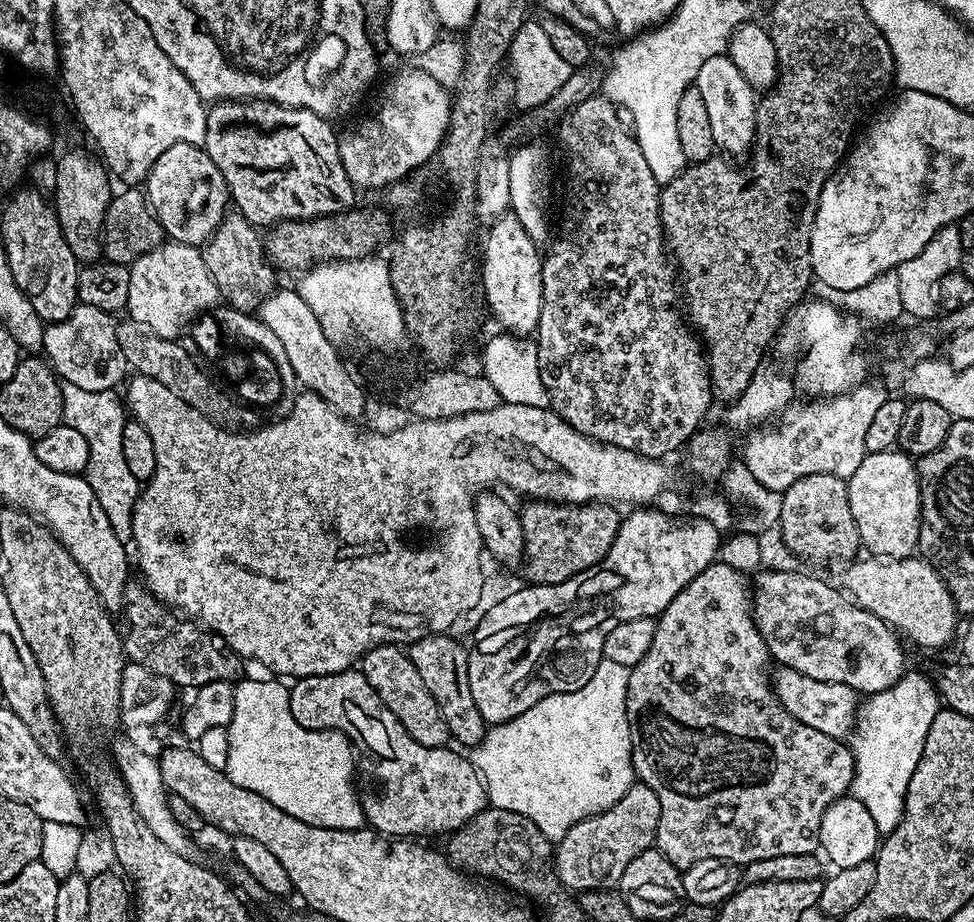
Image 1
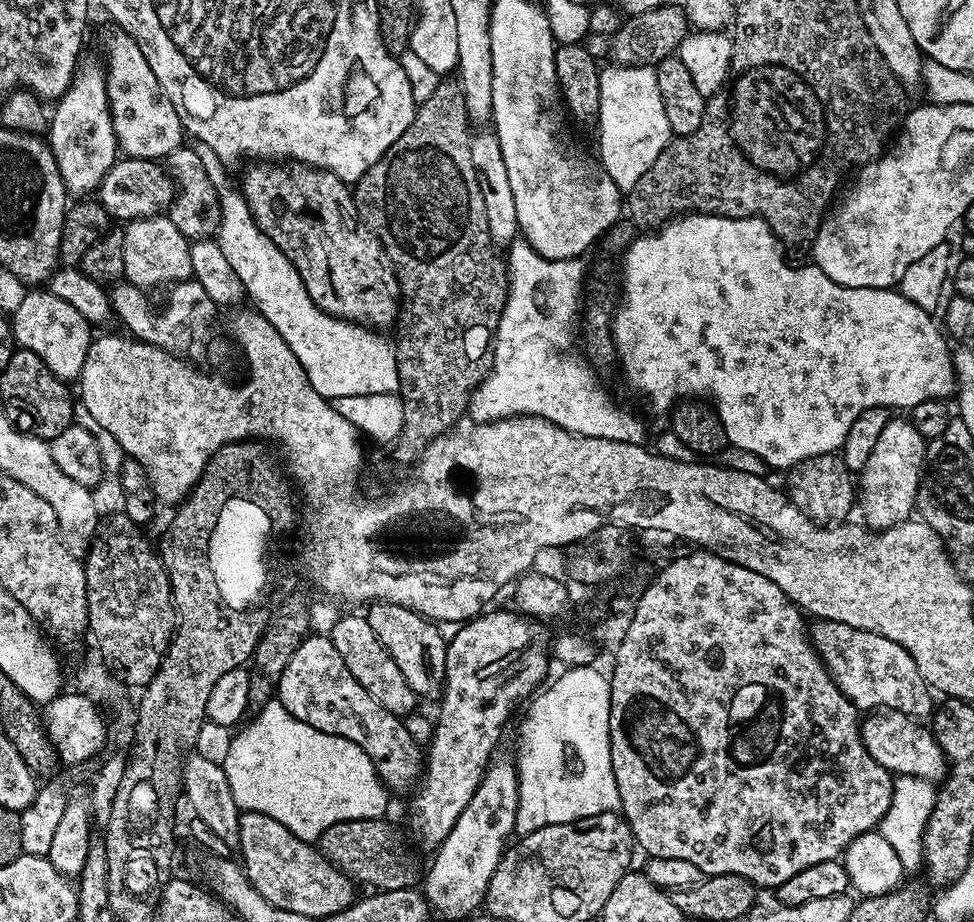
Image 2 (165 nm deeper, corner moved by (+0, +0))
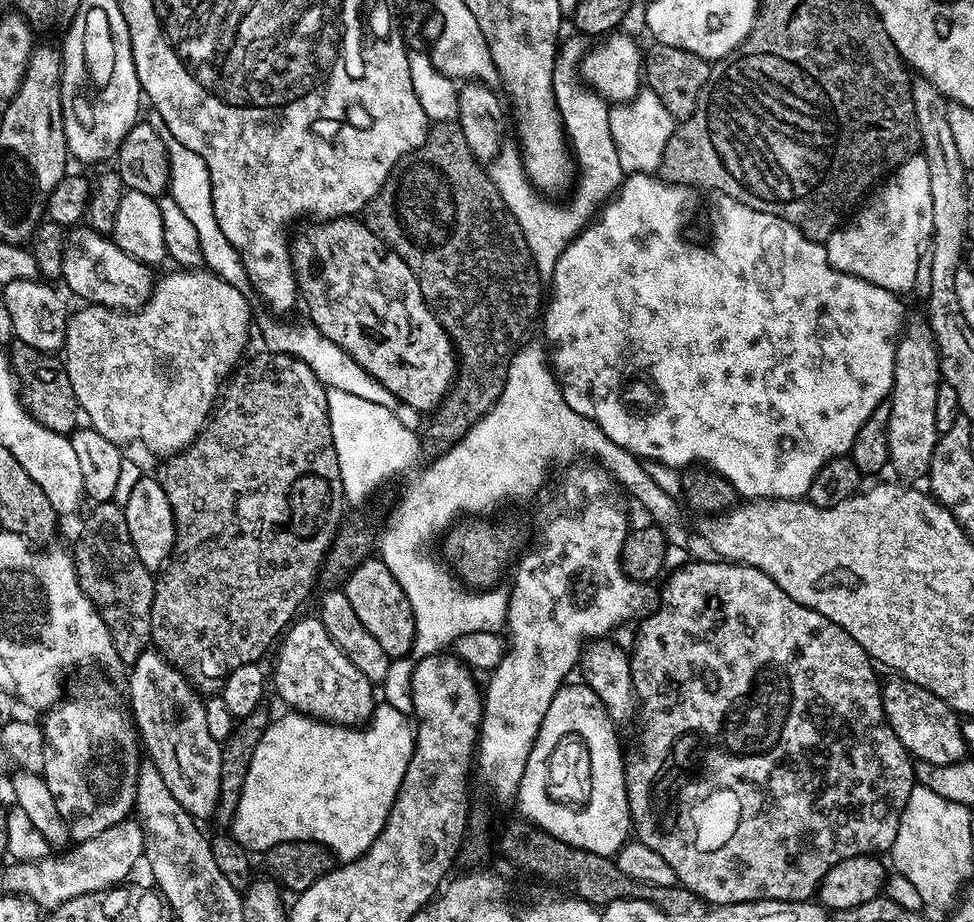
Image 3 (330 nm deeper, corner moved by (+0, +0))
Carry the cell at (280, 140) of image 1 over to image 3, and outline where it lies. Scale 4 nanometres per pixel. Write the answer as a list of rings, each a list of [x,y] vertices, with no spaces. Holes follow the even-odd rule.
[[[341,218],[312,222],[309,228],[291,237],[292,270],[296,273],[299,299],[308,307],[310,323],[340,346],[390,394],[396,395],[401,404],[412,406],[421,414],[431,413],[440,407],[452,389],[458,371],[456,349],[422,298],[418,278],[414,278],[406,262],[376,237],[367,223],[360,221],[359,224],[358,221],[356,218]]]

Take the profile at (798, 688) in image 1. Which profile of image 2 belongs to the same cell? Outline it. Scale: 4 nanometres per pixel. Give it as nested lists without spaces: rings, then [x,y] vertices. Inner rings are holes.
[[[880,710],[863,717],[860,736],[867,753],[892,775],[920,777],[938,784],[948,774],[948,760],[931,729],[920,724],[923,723],[901,712]]]

